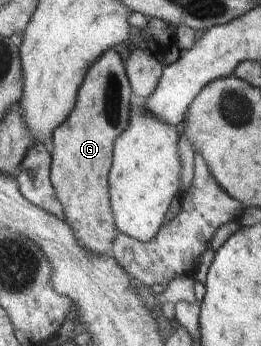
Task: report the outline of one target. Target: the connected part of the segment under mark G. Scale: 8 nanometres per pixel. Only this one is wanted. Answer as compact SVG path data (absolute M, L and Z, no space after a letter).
M108 50L88 70L80 88L76 108L68 120L54 130L51 181L66 218L80 244L93 253L109 255L121 231L112 210L109 177L113 165L115 142L128 128L132 90L124 60L116 50Z

